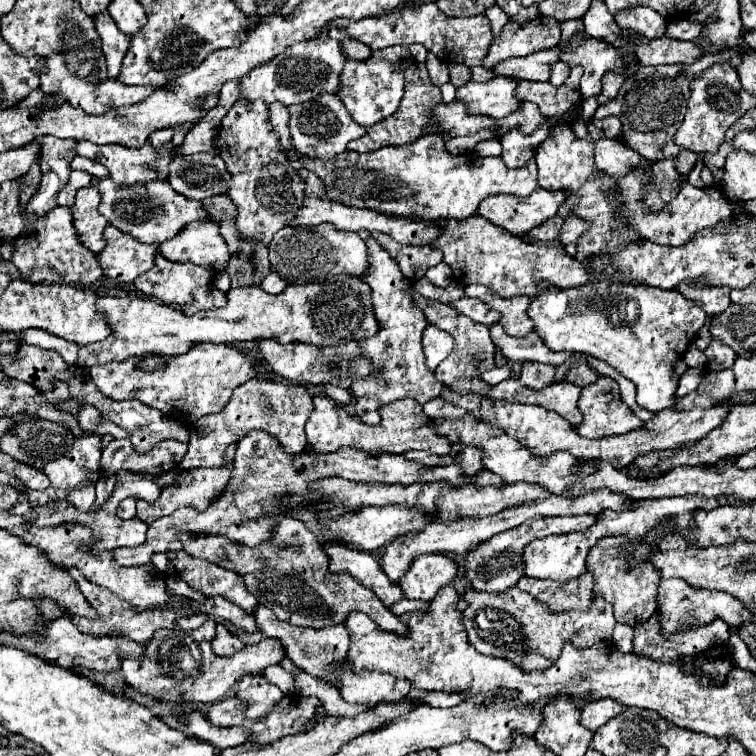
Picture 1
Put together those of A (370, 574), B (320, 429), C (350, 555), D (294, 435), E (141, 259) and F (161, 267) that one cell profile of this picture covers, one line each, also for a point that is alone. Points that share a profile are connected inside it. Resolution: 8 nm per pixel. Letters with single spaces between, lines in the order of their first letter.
A C
B
D
E
F

